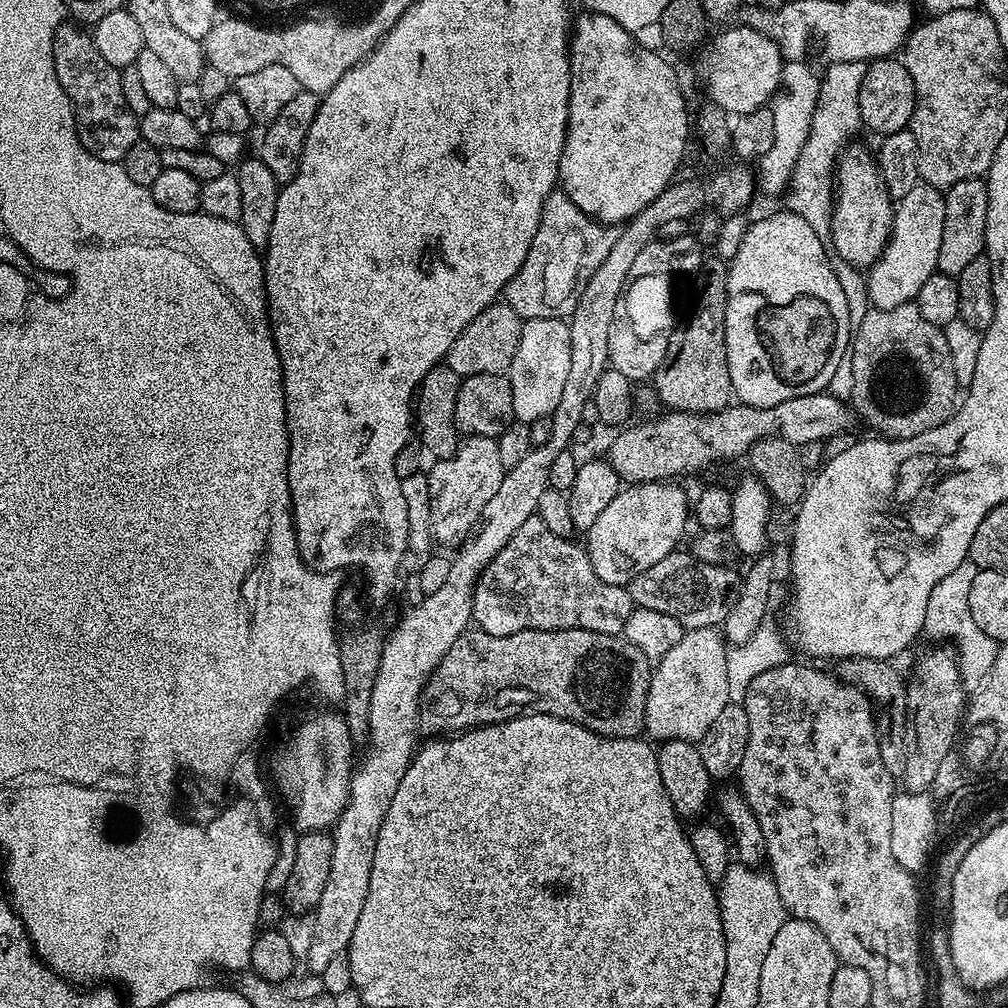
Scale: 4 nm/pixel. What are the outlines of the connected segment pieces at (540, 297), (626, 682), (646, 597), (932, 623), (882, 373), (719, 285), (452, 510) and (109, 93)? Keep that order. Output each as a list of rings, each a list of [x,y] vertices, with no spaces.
[[[553,190],[548,195],[542,210],[542,218],[538,222],[538,234],[534,234],[534,242],[530,242],[530,250],[526,254],[526,262],[510,278],[503,290],[503,303],[509,304],[514,314],[525,320],[559,320],[571,317],[578,306],[578,298],[582,290],[586,290],[586,282],[602,266],[606,254],[610,254],[610,246],[614,246],[617,229],[599,220],[591,220],[562,190]]]
[[[527,628],[505,636],[491,636],[479,630],[469,630],[458,638],[458,642],[454,642],[454,646],[450,646],[450,650],[446,650],[442,662],[432,671],[432,676],[424,687],[423,696],[420,697],[419,727],[424,732],[425,730],[432,732],[428,734],[459,734],[467,732],[470,728],[480,728],[483,724],[497,724],[519,716],[553,716],[569,720],[583,728],[589,728],[599,736],[634,740],[644,732],[646,698],[650,690],[653,671],[653,665],[646,658],[646,654],[642,654],[642,650],[638,650],[638,646],[634,646],[629,640],[624,639],[623,635],[598,634],[594,630],[582,630],[581,628],[559,628],[558,630]]]
[[[677,550],[662,558],[662,562],[654,562],[650,570],[642,570],[626,587],[635,607],[670,614],[670,618],[678,618],[685,630],[716,628],[723,625],[738,598],[741,577],[738,572],[736,576],[734,569],[723,564],[711,565],[699,561],[691,551]]]
[[[970,562],[956,567],[953,572],[946,574],[934,591],[930,594],[930,602],[926,606],[926,622],[923,635],[929,636],[932,642],[950,642],[956,649],[960,661],[960,673],[965,681],[979,682],[991,670],[998,649],[998,641],[986,638],[978,626],[974,626],[974,618],[970,618],[970,582],[974,582],[974,574],[978,569]]]
[[[906,303],[893,309],[869,307],[862,326],[854,330],[854,388],[850,399],[855,415],[873,428],[873,433],[890,440],[914,438],[926,430],[934,430],[946,422],[958,404],[958,387],[954,376],[954,361],[944,329],[926,322],[916,303]]]
[[[715,254],[701,259],[695,277],[700,289],[696,305],[685,328],[673,327],[666,340],[666,354],[654,377],[656,392],[665,409],[674,412],[717,412],[728,407],[734,393],[726,362],[726,302],[728,301],[728,264]]]
[[[470,436],[459,441],[456,452],[450,458],[436,460],[433,465],[433,468],[427,469],[426,472],[432,539],[437,545],[452,544],[451,546],[459,546],[476,527],[482,510],[486,510],[486,502],[490,502],[490,498],[494,498],[498,486],[502,486],[502,478],[506,471],[502,466],[502,457],[498,455],[498,446],[493,437]]]
[[[71,23],[60,24],[54,34],[54,70],[58,74],[62,90],[66,90],[72,103],[72,112],[76,116],[76,132],[80,135],[82,146],[97,160],[105,160],[115,165],[123,161],[126,150],[130,150],[130,146],[134,146],[137,140],[141,139],[140,121],[134,110],[130,110],[126,94],[122,94],[121,69],[110,66],[110,62],[106,62],[106,58],[98,54],[98,46],[94,46],[91,35],[87,31],[75,28],[80,26]]]

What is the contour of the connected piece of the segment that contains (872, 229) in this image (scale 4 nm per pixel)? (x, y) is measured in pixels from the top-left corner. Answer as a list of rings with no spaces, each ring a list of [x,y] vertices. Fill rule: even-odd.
[[[849,143],[836,162],[830,248],[850,266],[868,270],[891,238],[894,201],[880,176],[877,157],[856,143]]]

